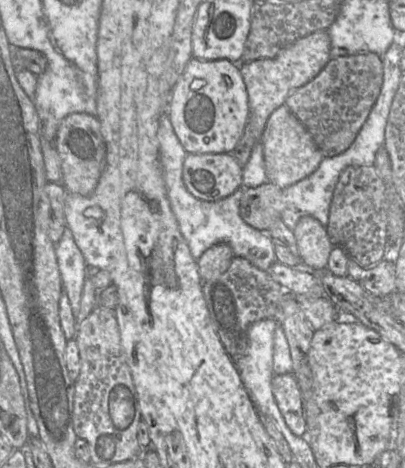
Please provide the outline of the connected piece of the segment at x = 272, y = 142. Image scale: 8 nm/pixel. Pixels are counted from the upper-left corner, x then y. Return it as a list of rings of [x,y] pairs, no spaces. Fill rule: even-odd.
[[[286,104],[277,108],[270,115],[261,136],[261,143],[268,181],[281,189],[285,189],[311,175],[324,159],[308,130],[292,114]]]

